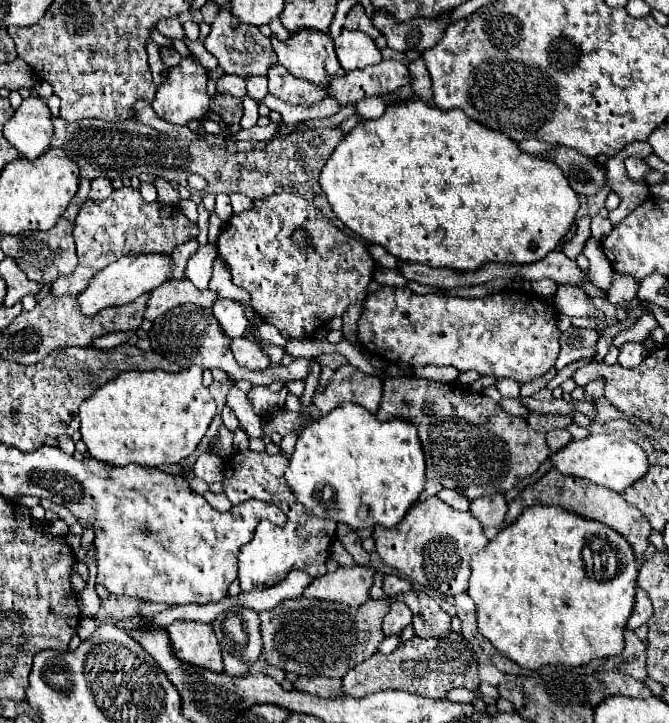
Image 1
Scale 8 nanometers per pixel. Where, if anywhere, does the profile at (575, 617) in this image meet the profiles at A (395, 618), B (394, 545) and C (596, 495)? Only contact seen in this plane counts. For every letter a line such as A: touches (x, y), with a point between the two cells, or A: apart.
A: apart
B: touches (470, 565)
C: touches (584, 518)

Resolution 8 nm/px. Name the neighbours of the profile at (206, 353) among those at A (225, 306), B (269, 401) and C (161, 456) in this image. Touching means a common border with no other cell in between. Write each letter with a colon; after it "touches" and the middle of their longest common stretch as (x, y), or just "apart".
A: touches (219, 325)
B: touches (260, 385)
C: touches (193, 365)

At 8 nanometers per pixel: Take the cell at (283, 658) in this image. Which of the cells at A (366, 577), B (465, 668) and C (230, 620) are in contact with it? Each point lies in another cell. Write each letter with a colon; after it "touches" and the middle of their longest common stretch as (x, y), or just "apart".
A: touches (335, 601)
B: touches (358, 663)
C: touches (260, 632)

